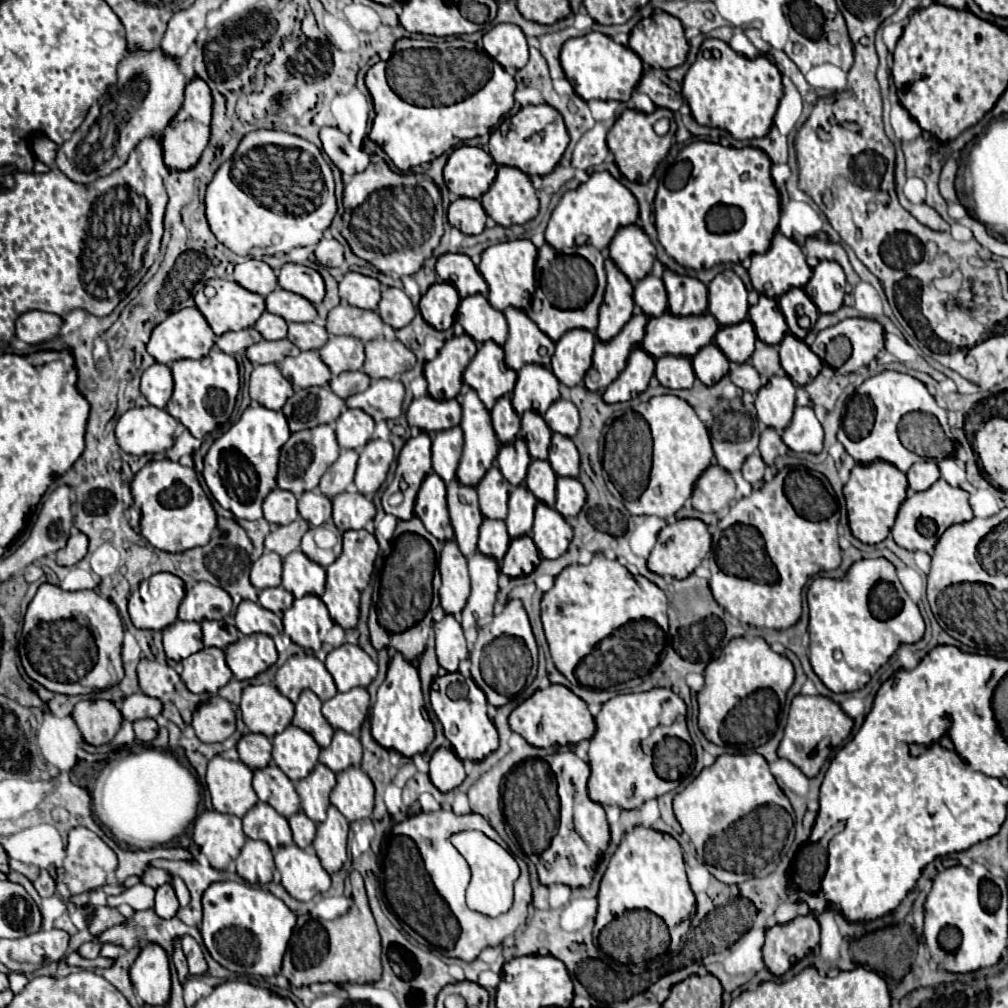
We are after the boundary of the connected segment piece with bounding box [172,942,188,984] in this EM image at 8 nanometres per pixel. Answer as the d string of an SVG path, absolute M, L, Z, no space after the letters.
M176 942L176 950L174 950L174 956L172 956L172 962L174 962L174 966L176 966L176 972L178 972L180 984L184 984L186 978L188 978L188 964L186 964L184 954L180 952L180 942Z

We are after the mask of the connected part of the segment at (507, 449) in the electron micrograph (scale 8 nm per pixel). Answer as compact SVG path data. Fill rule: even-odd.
M518 438L518 440L514 440L514 444L500 446L496 462L508 484L512 484L512 486L524 484L526 472L530 466L530 454L526 452L526 442L522 438Z

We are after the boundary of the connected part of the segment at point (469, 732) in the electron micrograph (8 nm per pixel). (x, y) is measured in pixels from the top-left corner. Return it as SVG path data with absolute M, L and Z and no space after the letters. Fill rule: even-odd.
M460 672L436 678L434 686L432 686L432 692L430 692L430 700L432 700L432 708L434 708L436 716L438 716L438 720L444 726L444 736L450 740L452 750L458 754L460 760L478 762L478 760L484 760L490 752L494 752L498 748L498 732L496 732L494 724L490 722L490 718L486 714L486 706L488 706L486 696L472 680L464 682ZM452 682L460 682L460 686L466 686L468 688L466 694L460 696L460 698L452 698L448 694L448 686Z

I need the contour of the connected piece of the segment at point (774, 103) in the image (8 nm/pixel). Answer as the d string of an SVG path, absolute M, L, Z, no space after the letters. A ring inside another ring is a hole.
M716 38L704 40L696 62L686 72L682 84L682 94L692 110L692 118L702 126L726 130L736 140L764 138L770 132L782 90L780 72L766 56L748 60Z

